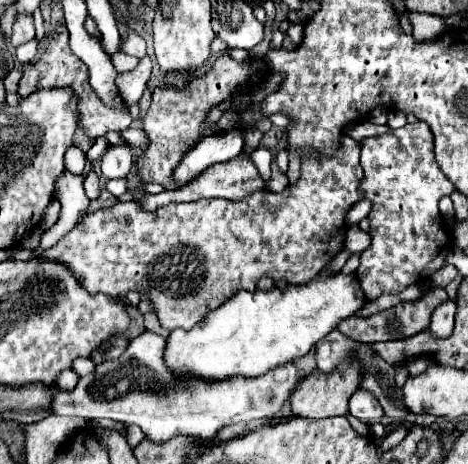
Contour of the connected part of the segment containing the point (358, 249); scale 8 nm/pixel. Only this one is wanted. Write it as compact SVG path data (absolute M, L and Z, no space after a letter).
M351 225L347 229L347 241L345 241L345 249L347 251L351 251L351 253L363 253L369 245L371 245L369 233L361 231L357 225Z

